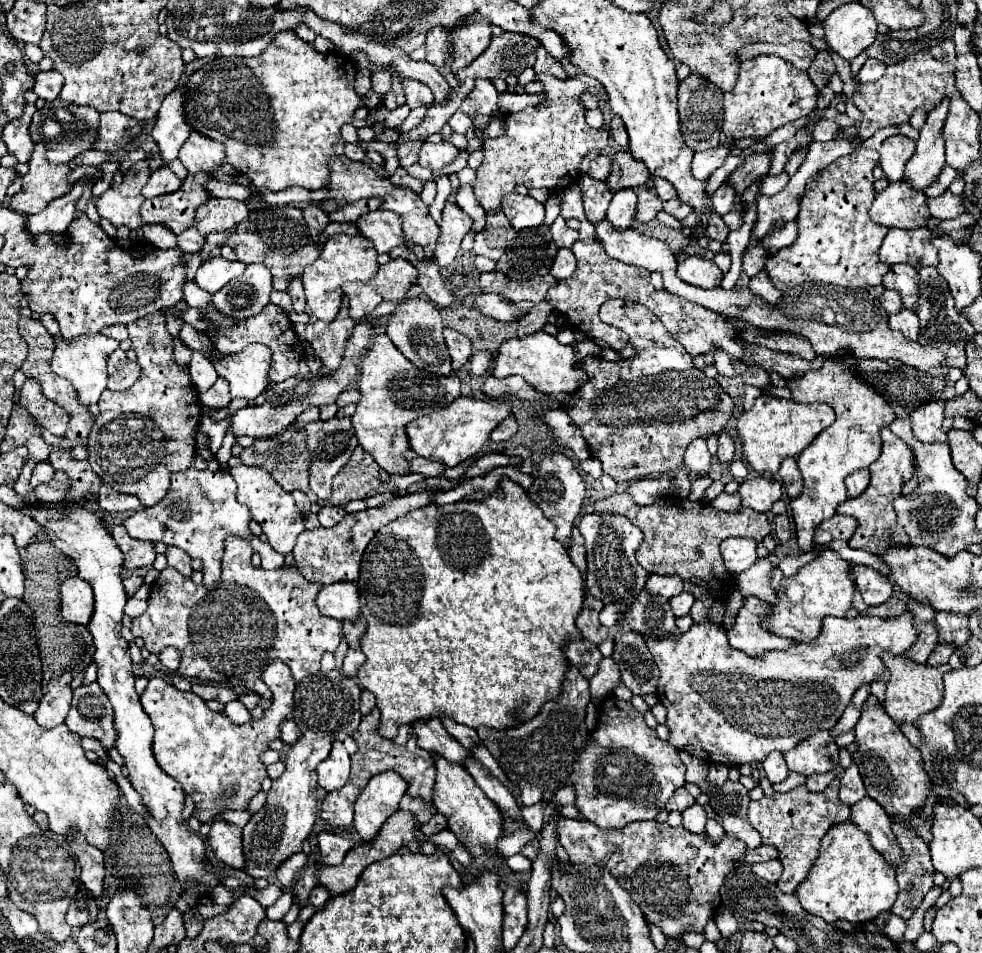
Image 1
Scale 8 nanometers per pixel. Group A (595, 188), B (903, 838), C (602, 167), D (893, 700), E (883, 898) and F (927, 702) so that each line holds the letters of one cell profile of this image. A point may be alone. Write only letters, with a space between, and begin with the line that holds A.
A
B
C
D F
E

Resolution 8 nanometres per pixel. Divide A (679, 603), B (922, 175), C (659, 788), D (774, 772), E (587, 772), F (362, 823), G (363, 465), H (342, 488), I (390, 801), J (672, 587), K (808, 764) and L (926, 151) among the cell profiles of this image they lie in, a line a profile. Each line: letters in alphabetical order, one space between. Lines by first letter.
A
B L
C E
D
F I
G H
J
K

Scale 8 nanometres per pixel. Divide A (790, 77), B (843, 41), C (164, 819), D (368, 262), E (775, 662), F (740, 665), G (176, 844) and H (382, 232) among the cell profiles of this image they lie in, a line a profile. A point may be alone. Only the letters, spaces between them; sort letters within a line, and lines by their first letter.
A
B
C G
D
E F
H

